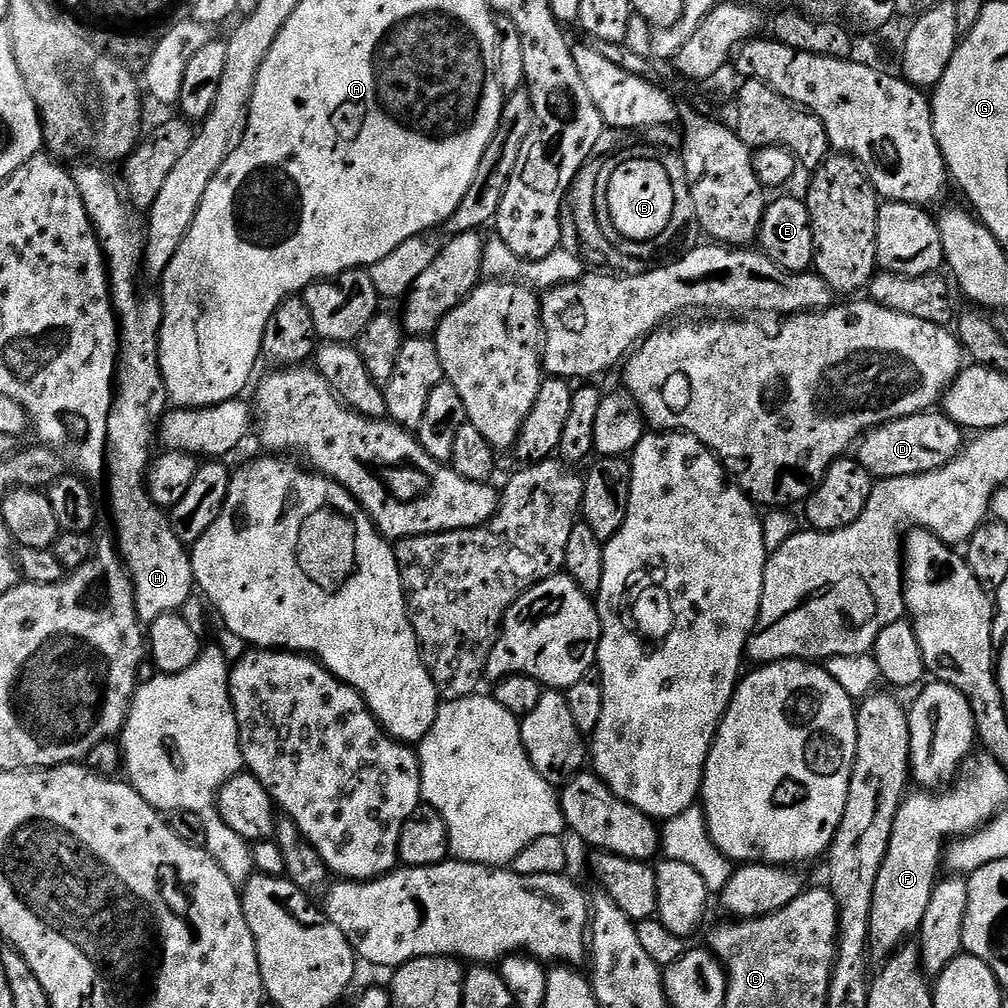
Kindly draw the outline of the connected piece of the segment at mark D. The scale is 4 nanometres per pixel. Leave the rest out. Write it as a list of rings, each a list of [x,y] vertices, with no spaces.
[[[929,410],[901,420],[891,420],[865,432],[858,441],[854,456],[876,480],[889,480],[938,470],[955,460],[965,443],[966,436],[960,425],[945,416],[943,411]]]

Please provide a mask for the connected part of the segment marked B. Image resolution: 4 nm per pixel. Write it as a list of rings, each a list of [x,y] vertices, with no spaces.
[[[656,158],[630,160],[614,170],[610,178],[608,200],[612,227],[617,233],[621,232],[625,241],[655,239],[666,230],[674,209],[674,193],[669,175]]]

